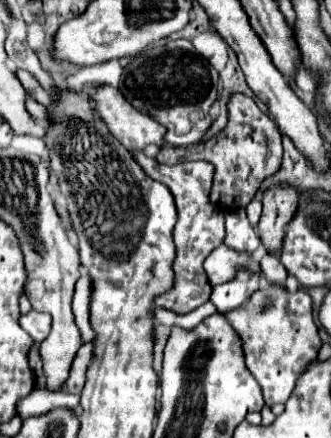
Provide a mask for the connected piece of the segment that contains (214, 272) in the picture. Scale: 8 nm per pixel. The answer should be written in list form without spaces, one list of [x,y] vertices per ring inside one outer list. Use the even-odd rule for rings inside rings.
[[[218,246],[216,250],[212,250],[212,254],[204,262],[204,270],[212,286],[234,280],[240,268],[260,276],[260,264],[256,262],[256,258],[248,252],[238,252],[230,246]]]

